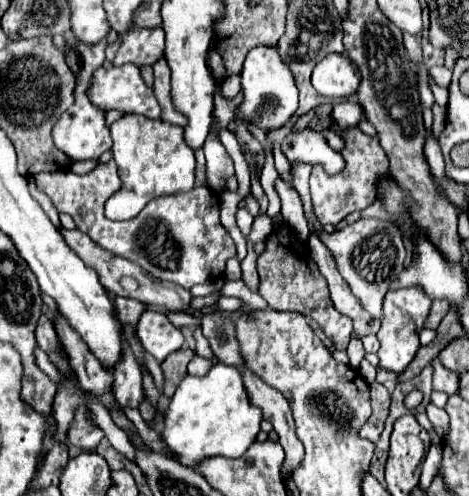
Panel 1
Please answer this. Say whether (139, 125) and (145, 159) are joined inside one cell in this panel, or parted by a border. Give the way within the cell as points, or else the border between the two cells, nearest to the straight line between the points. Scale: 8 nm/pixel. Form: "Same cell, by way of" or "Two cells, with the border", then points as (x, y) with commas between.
Same cell, by way of (151, 141)

